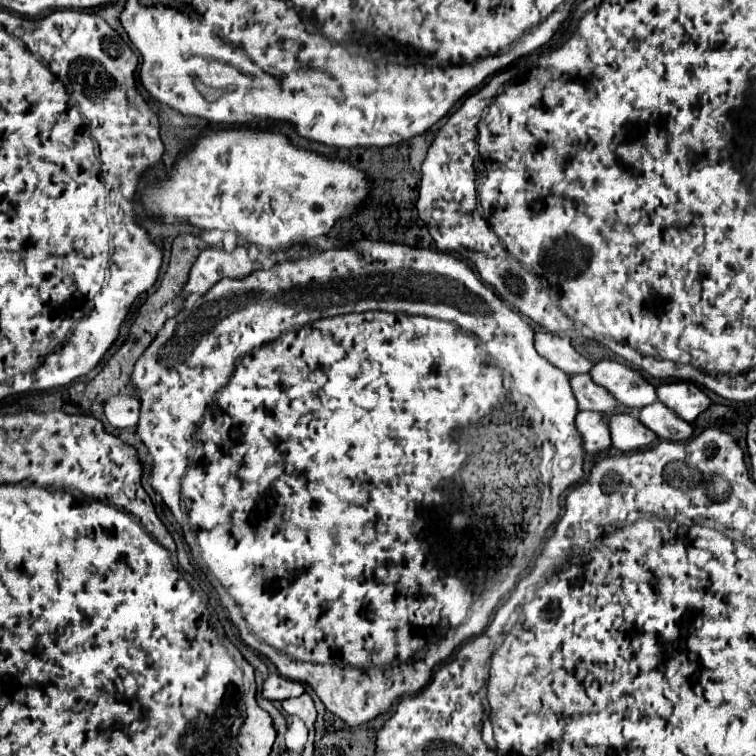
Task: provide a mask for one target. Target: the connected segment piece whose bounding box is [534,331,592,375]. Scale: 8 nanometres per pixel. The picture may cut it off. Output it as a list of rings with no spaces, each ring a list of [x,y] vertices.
[[[534,331],[534,347],[536,347],[536,351],[540,351],[540,355],[546,361],[550,361],[552,365],[556,365],[558,369],[562,369],[568,375],[588,373],[592,367],[592,363],[586,357],[582,357],[574,351],[568,337],[562,339],[562,337],[546,333],[546,331]]]

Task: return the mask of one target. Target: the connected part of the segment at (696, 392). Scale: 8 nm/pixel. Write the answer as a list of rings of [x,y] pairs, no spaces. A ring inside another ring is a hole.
[[[688,381],[662,383],[660,387],[656,387],[656,395],[658,395],[658,401],[662,401],[680,419],[684,419],[688,423],[692,423],[712,403],[700,387],[696,387],[694,383],[688,383]]]

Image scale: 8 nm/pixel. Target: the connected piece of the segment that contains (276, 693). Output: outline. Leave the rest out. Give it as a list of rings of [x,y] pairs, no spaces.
[[[272,673],[266,681],[264,681],[264,689],[262,695],[270,701],[284,701],[290,697],[300,697],[304,693],[304,685],[292,679],[286,679],[282,675]]]

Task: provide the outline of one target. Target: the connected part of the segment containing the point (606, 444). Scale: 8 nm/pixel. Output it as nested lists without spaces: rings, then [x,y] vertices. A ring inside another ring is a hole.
[[[580,411],[576,415],[576,427],[582,435],[584,451],[588,453],[598,453],[602,449],[610,449],[610,431],[606,421],[602,419],[600,413],[596,411]]]

